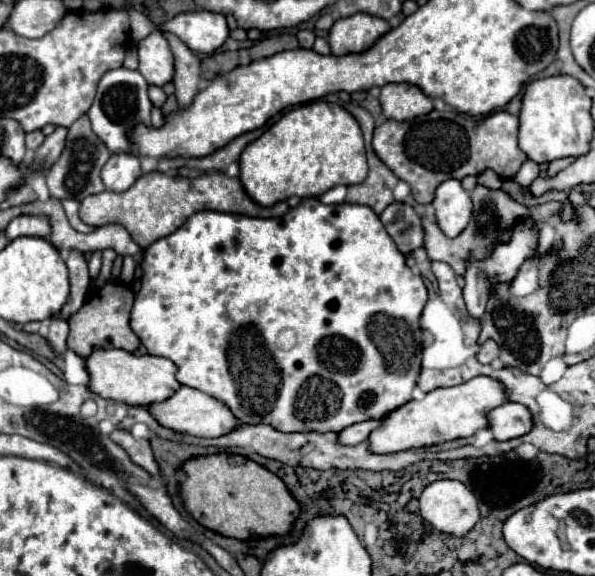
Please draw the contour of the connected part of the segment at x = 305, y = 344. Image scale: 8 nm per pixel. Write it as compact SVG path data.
M308 197L298 207L292 207L286 215L276 219L260 219L260 217L232 215L232 213L220 213L220 211L200 211L200 213L194 213L178 231L154 241L144 251L142 287L132 307L130 325L150 355L168 357L170 361L176 363L178 367L176 379L182 385L200 389L224 401L232 409L232 413L240 419L240 423L248 423L248 425L268 423L276 427L278 431L286 431L286 433L342 431L354 423L384 417L386 413L398 409L400 405L412 399L412 387L416 385L420 375L422 331L418 321L426 305L426 299L428 299L428 291L422 277L416 275L406 265L406 257L398 251L396 243L390 239L390 235L382 227L382 221L378 219L374 211L370 211L370 207L352 205L352 203L326 205L318 197Z

